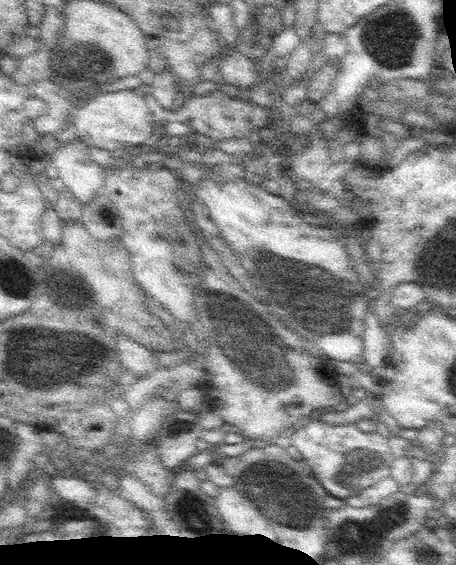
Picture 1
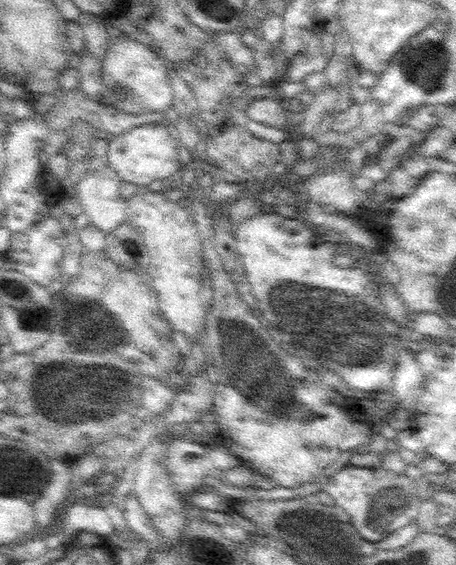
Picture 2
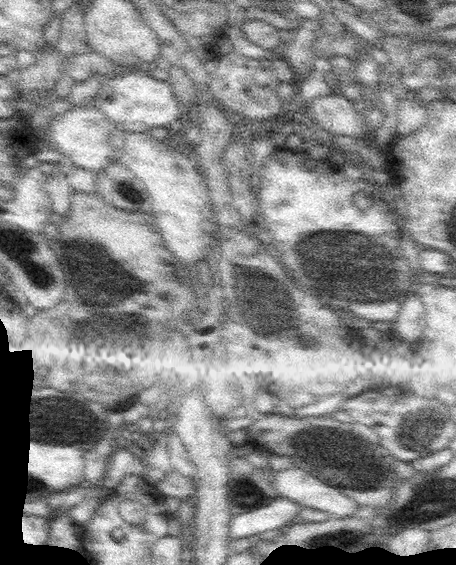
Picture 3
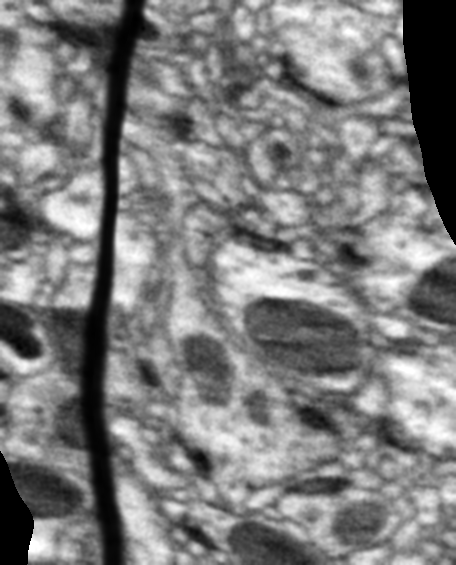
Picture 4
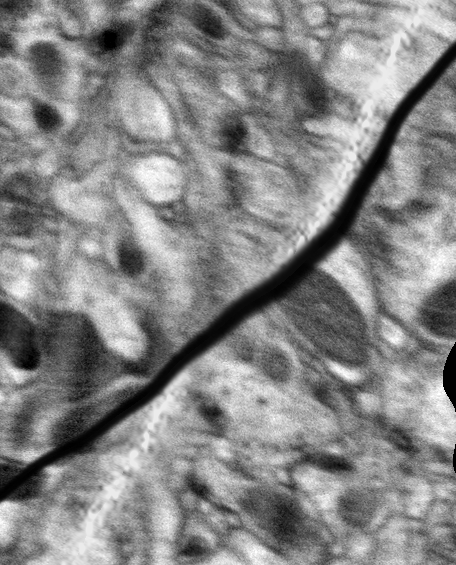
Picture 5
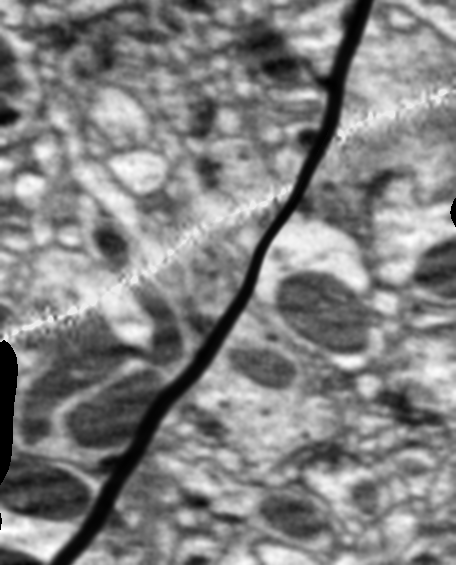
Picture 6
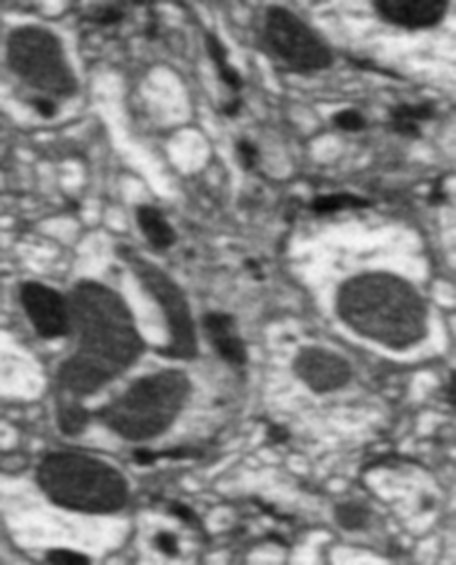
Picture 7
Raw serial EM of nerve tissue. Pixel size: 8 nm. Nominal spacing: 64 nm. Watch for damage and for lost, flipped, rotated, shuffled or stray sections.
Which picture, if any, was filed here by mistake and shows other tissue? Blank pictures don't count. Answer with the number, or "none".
none

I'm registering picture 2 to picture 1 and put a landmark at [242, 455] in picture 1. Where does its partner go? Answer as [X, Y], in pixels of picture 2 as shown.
[275, 503]

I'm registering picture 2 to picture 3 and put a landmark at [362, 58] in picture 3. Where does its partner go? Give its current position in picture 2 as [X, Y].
[369, 131]

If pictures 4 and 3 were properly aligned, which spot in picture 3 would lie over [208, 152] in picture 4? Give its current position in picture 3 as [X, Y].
[242, 64]

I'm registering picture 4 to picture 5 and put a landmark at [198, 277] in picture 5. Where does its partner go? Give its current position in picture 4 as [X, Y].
[152, 263]

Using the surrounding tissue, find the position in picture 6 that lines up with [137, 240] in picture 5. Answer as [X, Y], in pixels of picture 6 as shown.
[117, 231]

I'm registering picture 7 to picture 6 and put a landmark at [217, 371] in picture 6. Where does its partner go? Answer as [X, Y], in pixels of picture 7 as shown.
[281, 384]

